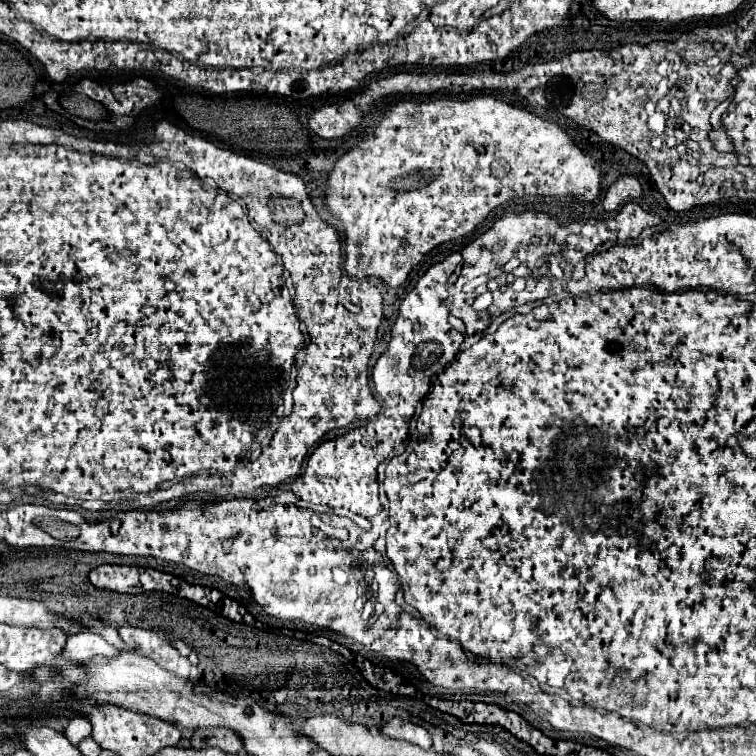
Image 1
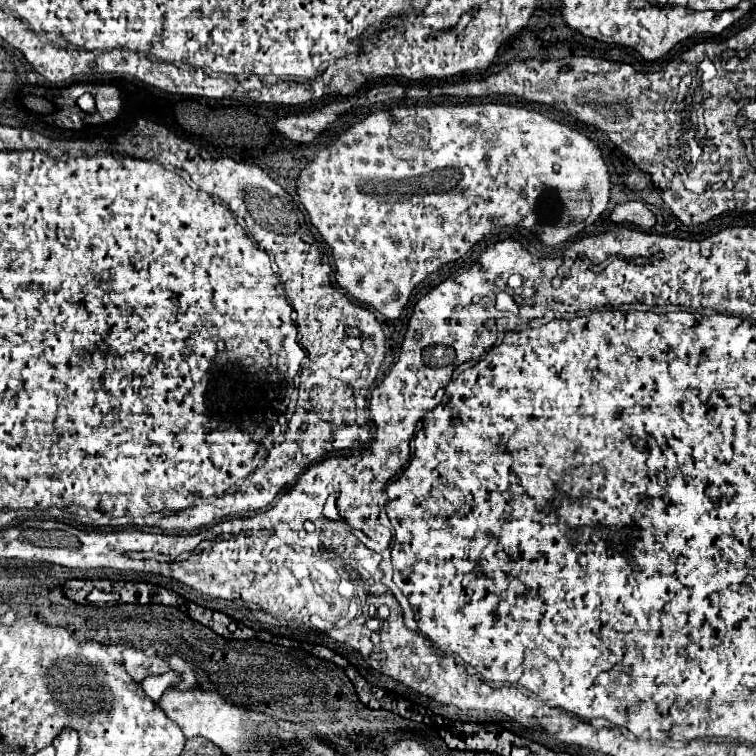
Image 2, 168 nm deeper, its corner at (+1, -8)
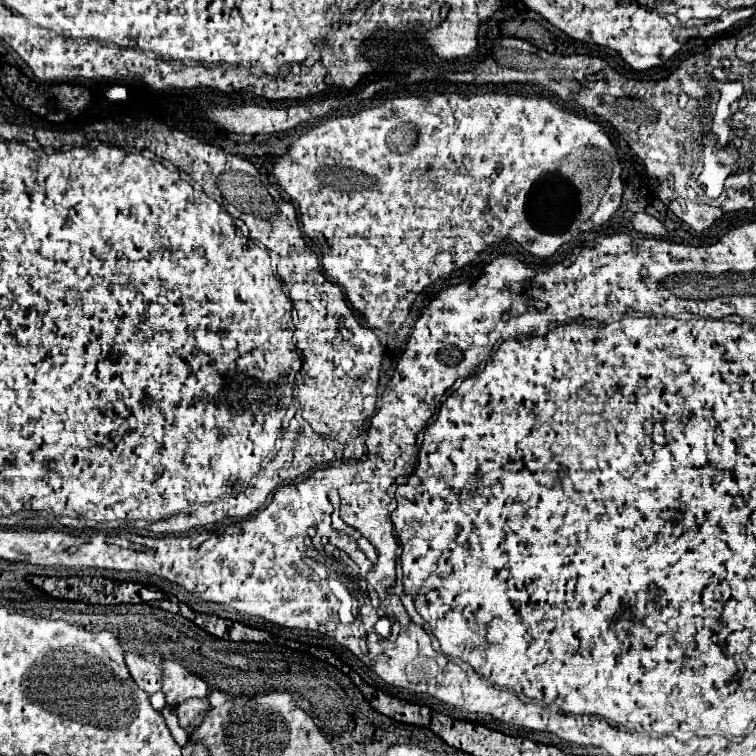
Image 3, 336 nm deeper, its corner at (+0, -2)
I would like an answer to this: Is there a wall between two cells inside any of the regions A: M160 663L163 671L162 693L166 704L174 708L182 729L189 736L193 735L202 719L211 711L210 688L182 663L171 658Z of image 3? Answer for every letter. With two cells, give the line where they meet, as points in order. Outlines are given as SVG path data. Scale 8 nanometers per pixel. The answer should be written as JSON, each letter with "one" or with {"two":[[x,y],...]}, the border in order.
{"A":{"two":[[208,696],[186,698],[174,708]]}}

